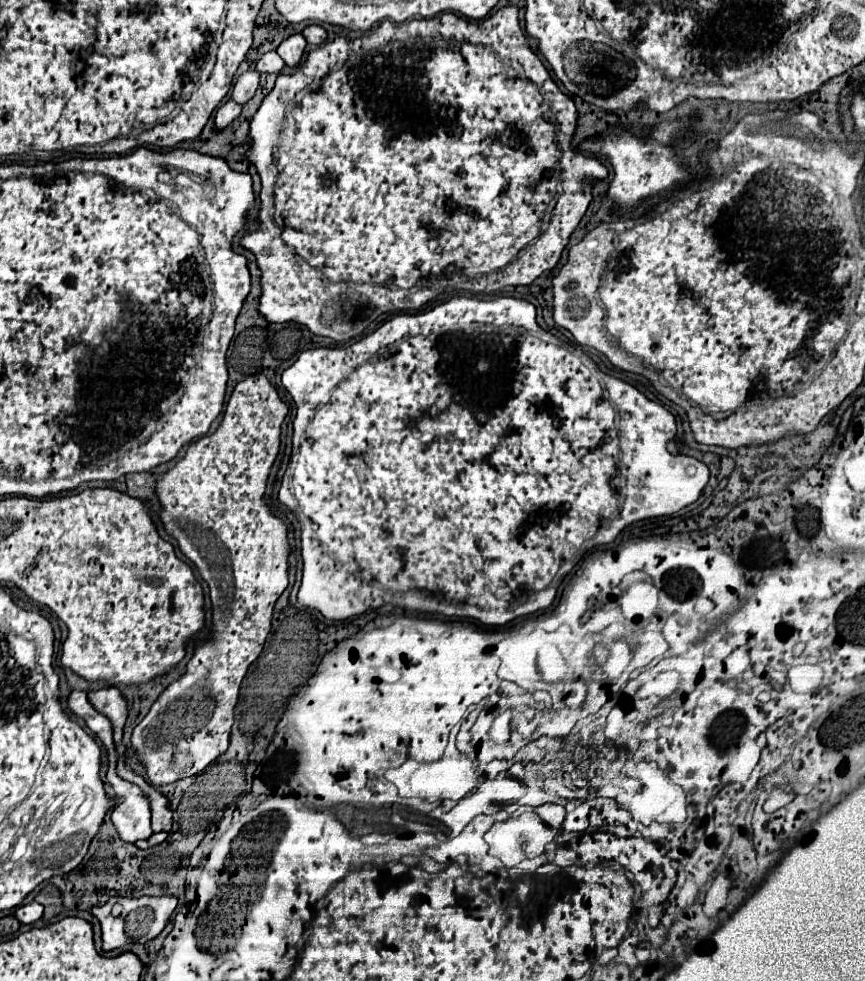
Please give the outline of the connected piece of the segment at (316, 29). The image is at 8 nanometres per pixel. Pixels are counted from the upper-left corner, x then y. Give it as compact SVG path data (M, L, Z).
M307 25L307 27L303 29L303 37L305 37L307 43L311 43L311 45L321 45L321 43L327 39L327 33L325 33L325 29L323 29L321 25Z

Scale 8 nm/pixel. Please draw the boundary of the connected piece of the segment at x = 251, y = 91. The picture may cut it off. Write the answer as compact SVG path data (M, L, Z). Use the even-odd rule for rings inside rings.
M247 71L247 73L243 73L237 79L231 97L233 97L235 103L241 103L243 105L243 103L247 103L255 95L257 87L259 87L259 73L257 71Z

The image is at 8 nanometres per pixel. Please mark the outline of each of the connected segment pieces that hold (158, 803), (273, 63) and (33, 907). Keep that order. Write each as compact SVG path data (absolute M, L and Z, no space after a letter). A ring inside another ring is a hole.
M145 785L145 793L151 801L151 811L153 811L153 831L171 831L171 807L169 801L163 793L159 793L157 789L153 789L151 785Z
M275 51L265 53L265 55L257 61L257 71L259 71L259 73L281 73L283 67L285 67L285 61L283 61Z
M31 901L27 905L21 905L17 911L15 911L15 917L21 921L21 923L35 923L37 919L41 919L43 915L43 905L39 905L37 901Z

